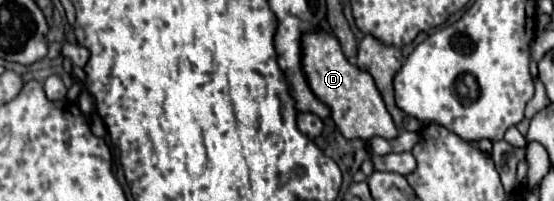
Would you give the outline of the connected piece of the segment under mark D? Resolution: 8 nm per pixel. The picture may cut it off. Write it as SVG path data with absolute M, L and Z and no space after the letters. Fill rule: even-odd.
M315 30L315 32L303 32L301 36L301 68L307 78L309 88L313 94L329 106L331 118L337 124L339 132L349 138L349 140L369 140L373 136L381 138L395 138L397 136L397 126L393 124L383 98L379 90L375 88L375 82L369 72L359 70L357 66L351 66L347 58L341 52L339 40L325 32L325 30Z

